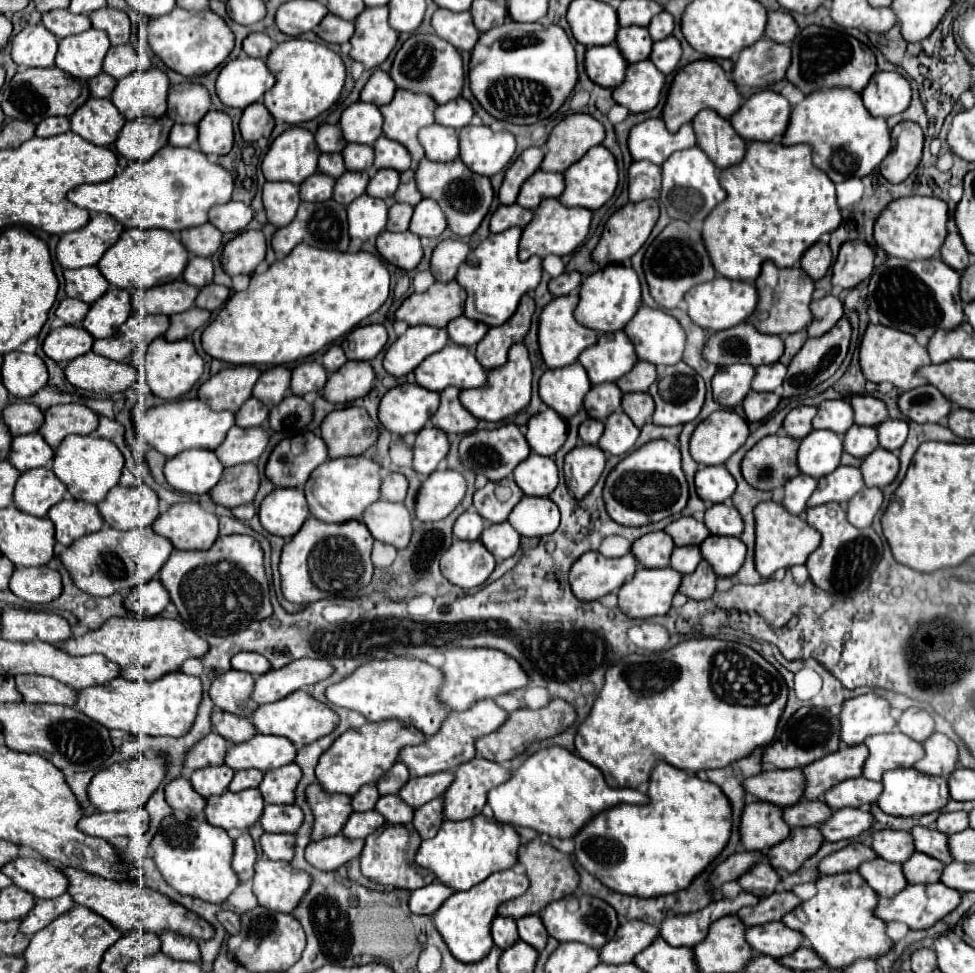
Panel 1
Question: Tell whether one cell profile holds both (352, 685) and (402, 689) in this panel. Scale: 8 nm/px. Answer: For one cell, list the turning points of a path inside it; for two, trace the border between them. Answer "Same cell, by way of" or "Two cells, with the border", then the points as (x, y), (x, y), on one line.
Same cell, by way of (403, 686)

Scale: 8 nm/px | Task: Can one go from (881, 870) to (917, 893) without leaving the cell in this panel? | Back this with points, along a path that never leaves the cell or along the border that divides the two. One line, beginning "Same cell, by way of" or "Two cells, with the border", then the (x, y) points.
Two cells, with the border (879, 900), (885, 901), (892, 898), (903, 890), (905, 886), (908, 886), (908, 884)

